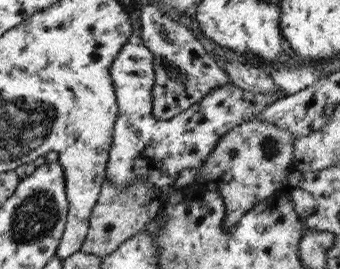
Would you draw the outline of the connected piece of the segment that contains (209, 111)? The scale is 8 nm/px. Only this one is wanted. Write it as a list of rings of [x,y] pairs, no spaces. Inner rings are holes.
[[[123,44],[121,51],[118,51],[115,59],[110,64],[109,79],[111,79],[113,93],[116,97],[118,112],[112,127],[112,142],[108,151],[104,175],[110,183],[114,183],[118,187],[128,185],[134,179],[142,179],[144,183],[158,189],[163,198],[172,193],[180,192],[180,187],[185,187],[185,185],[195,181],[196,175],[200,172],[197,169],[202,167],[209,152],[223,134],[243,122],[250,122],[254,119],[256,113],[263,111],[280,97],[280,93],[245,93],[245,91],[241,91],[232,84],[225,83],[225,85],[209,91],[209,94],[204,95],[197,103],[189,106],[185,113],[174,115],[171,119],[155,119],[151,117],[153,74],[152,55],[141,44]]]

